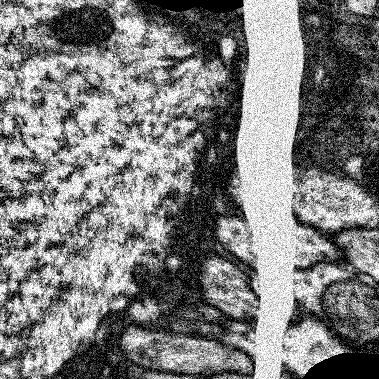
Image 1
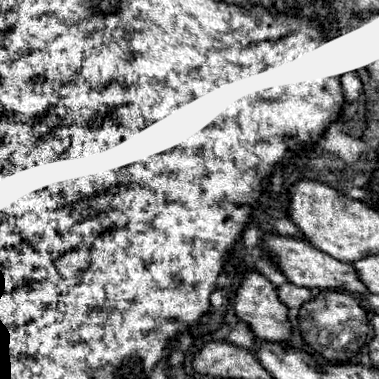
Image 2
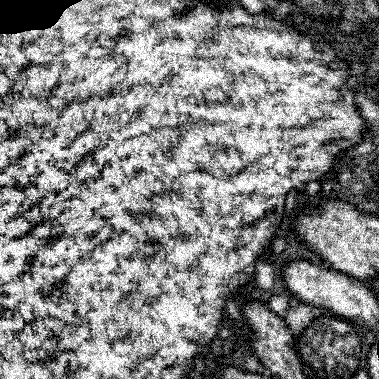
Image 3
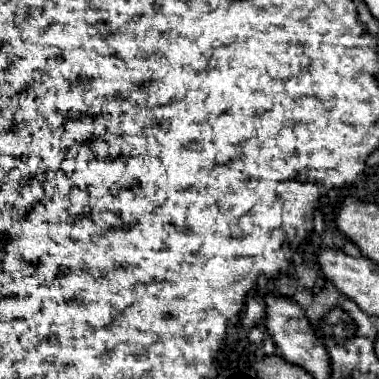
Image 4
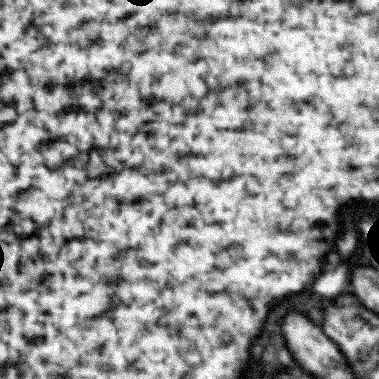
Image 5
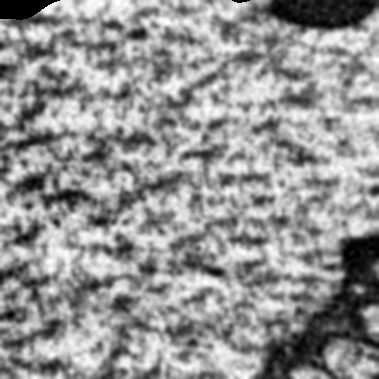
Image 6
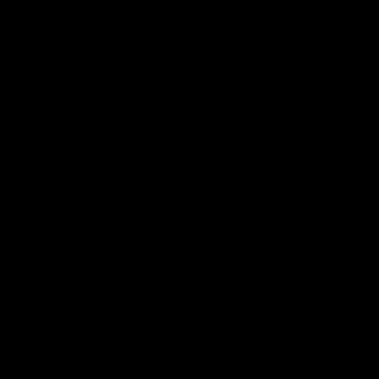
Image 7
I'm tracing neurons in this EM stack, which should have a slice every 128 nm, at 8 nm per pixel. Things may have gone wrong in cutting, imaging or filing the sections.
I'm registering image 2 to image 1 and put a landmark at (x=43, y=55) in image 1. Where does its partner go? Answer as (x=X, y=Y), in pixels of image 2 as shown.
(x=55, y=47)

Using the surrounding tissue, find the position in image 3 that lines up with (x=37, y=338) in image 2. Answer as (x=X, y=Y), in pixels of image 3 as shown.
(x=39, y=359)

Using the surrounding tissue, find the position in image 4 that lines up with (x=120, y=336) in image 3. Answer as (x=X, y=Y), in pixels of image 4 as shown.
(x=124, y=307)

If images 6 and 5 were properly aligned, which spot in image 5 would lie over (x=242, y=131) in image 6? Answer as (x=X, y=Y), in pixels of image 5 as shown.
(x=264, y=105)

